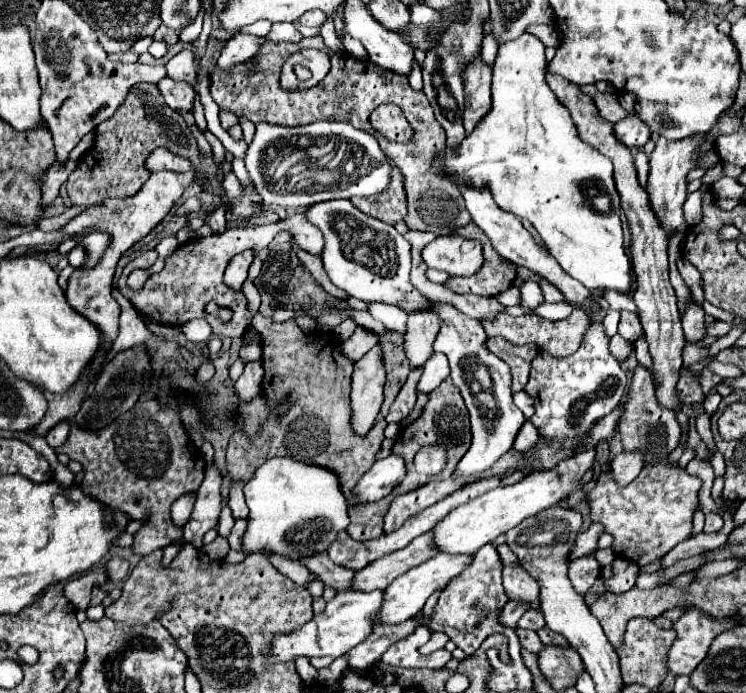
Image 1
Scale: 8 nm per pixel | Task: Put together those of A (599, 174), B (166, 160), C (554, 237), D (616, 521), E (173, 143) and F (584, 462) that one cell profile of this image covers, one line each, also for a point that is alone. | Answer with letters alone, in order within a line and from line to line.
A C
B
D
E
F

